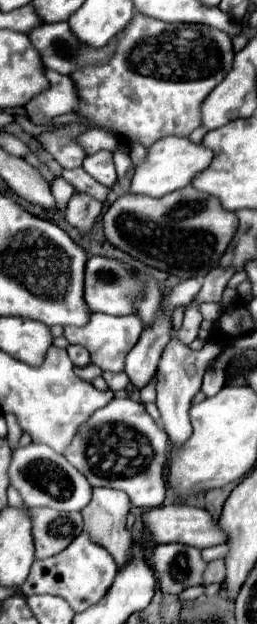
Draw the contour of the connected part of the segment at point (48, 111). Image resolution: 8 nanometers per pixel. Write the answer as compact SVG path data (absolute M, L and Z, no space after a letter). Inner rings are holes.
M45 70L49 80L49 88L39 92L25 104L25 110L33 124L47 124L53 116L73 112L77 106L77 96L73 92L73 82L65 74L57 74L55 70Z

